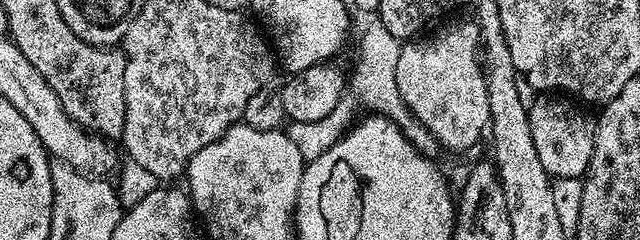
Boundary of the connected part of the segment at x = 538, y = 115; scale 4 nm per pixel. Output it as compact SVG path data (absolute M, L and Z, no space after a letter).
M538 96L533 103L529 103L530 111L530 135L532 144L536 144L536 156L540 156L540 164L547 174L557 178L579 178L585 175L590 167L592 152L594 151L594 127L595 123L582 110L577 110L574 106L569 106L565 102L567 99L562 96Z

